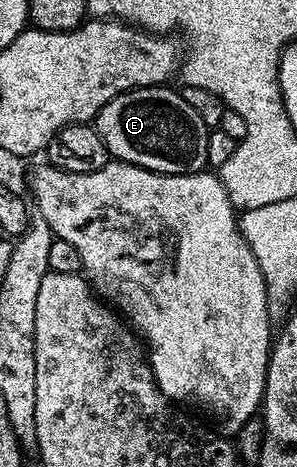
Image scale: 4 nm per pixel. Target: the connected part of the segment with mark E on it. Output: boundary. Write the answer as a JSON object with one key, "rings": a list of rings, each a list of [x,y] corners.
{"rings":[[[160,85],[158,87],[134,87],[132,91],[126,91],[120,95],[115,95],[112,97],[103,107],[99,110],[98,115],[95,116],[93,120],[93,126],[96,131],[99,132],[101,141],[105,141],[107,146],[108,156],[112,160],[121,162],[121,163],[132,163],[138,167],[144,167],[150,171],[156,171],[162,175],[188,175],[194,171],[201,171],[207,167],[207,137],[209,134],[209,126],[205,120],[199,116],[199,111],[186,99],[183,95],[178,95],[177,92],[171,88],[171,85]]]}

